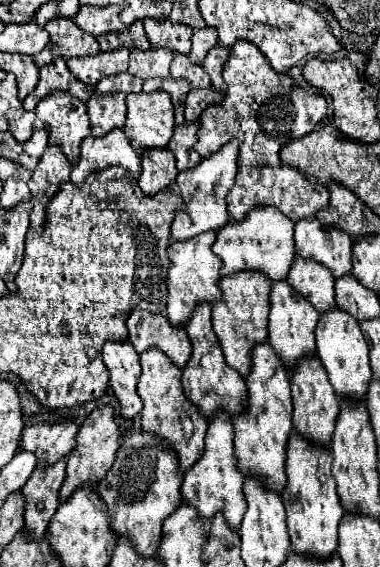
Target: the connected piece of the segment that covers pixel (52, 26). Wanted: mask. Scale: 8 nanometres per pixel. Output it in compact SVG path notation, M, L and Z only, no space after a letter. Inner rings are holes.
M57 17L51 19L45 25L47 33L49 33L49 43L43 51L33 55L33 61L37 63L37 67L43 67L51 61L55 61L57 57L83 57L83 55L95 55L99 53L99 43L97 39L79 29L73 19L65 19L65 17Z

